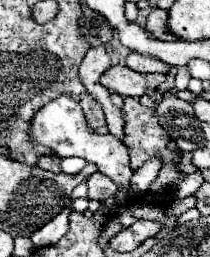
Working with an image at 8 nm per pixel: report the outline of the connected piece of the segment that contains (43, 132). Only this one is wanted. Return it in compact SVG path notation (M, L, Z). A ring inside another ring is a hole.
M58 96L56 100L50 100L46 106L42 106L36 116L32 118L30 124L30 134L36 144L48 146L56 156L66 158L66 156L78 156L84 158L86 162L92 162L98 166L98 172L110 176L122 190L118 192L116 200L120 196L130 194L130 178L132 178L132 168L130 168L130 158L128 148L124 142L118 142L118 138L106 134L100 136L92 128L88 128L84 112L78 102L70 100L68 96Z

